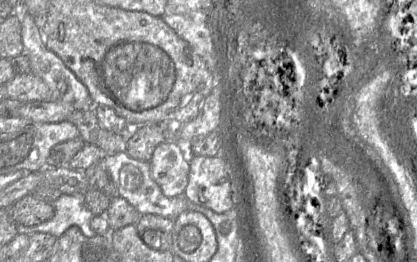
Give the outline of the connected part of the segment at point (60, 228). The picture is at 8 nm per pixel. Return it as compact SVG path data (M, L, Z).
M84 193L62 194L52 205L55 210L52 219L40 225L17 225L18 234L47 233L59 238L67 229L76 226L86 237L96 235L90 226L94 215L85 205Z

